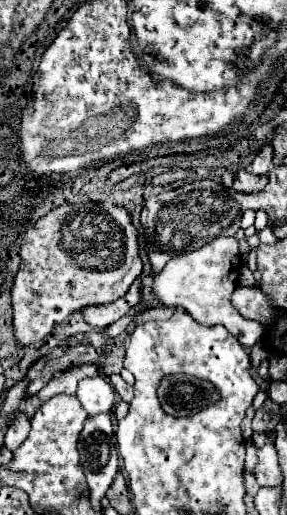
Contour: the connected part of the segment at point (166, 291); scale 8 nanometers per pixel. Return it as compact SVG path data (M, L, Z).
M217 237L201 249L171 259L165 269L155 275L155 295L167 307L183 307L201 325L225 325L227 331L239 339L241 345L253 347L265 335L265 327L263 323L243 319L231 303L231 293L237 287L239 269L241 257L237 239Z

